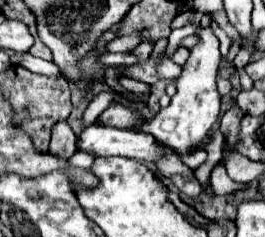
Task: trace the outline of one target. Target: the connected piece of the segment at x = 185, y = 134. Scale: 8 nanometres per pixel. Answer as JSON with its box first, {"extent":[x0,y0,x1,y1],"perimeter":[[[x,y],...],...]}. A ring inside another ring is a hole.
{"extent":[139,29,221,155],"perimeter":[[[199,29],[197,33],[201,41],[195,47],[191,47],[191,55],[179,75],[177,93],[171,97],[169,107],[161,109],[153,119],[149,119],[143,127],[139,127],[139,131],[151,133],[153,137],[157,137],[157,141],[179,151],[181,155],[191,155],[193,149],[197,149],[203,143],[203,139],[209,135],[213,123],[219,117],[219,105],[221,105],[221,95],[215,83],[217,67],[221,61],[219,41],[211,29]]]}

